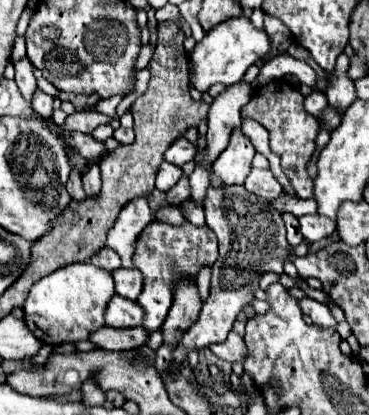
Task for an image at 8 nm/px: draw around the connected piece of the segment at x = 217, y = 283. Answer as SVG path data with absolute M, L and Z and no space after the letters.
M232 186L232 200L226 200L224 190L208 188L204 200L206 224L214 230L220 242L218 260L212 266L210 296L202 304L202 312L194 326L184 334L182 342L174 350L174 368L188 356L192 348L204 348L214 342L224 342L240 310L252 302L260 278L266 272L282 274L284 262L294 260L292 246L286 240L286 228L282 214L264 198L250 194L244 186Z

